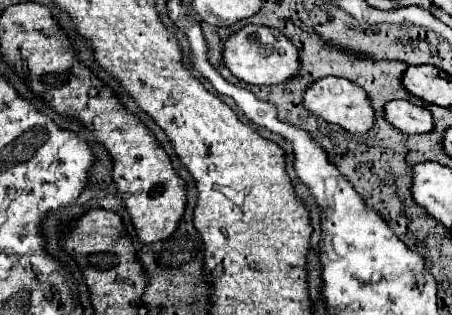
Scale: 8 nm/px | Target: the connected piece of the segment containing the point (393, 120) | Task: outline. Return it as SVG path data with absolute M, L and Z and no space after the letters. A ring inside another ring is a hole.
M406 100L388 102L388 106L384 108L384 118L404 134L424 134L432 130L430 112Z

